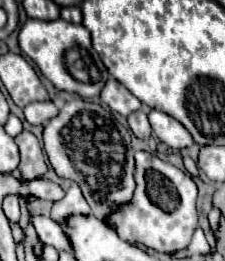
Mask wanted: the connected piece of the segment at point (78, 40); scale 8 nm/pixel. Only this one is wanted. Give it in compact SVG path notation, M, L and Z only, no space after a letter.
M62 18L54 20L54 22L40 22L40 20L28 20L24 24L24 28L20 30L20 48L24 54L28 54L40 68L40 72L58 88L58 90L66 90L66 92L74 92L82 98L96 98L100 96L104 82L78 82L76 78L72 78L72 74L68 72L66 64L64 64L64 54L74 48L74 46L82 46L82 48L90 48L90 32L84 26L76 26L70 24Z

